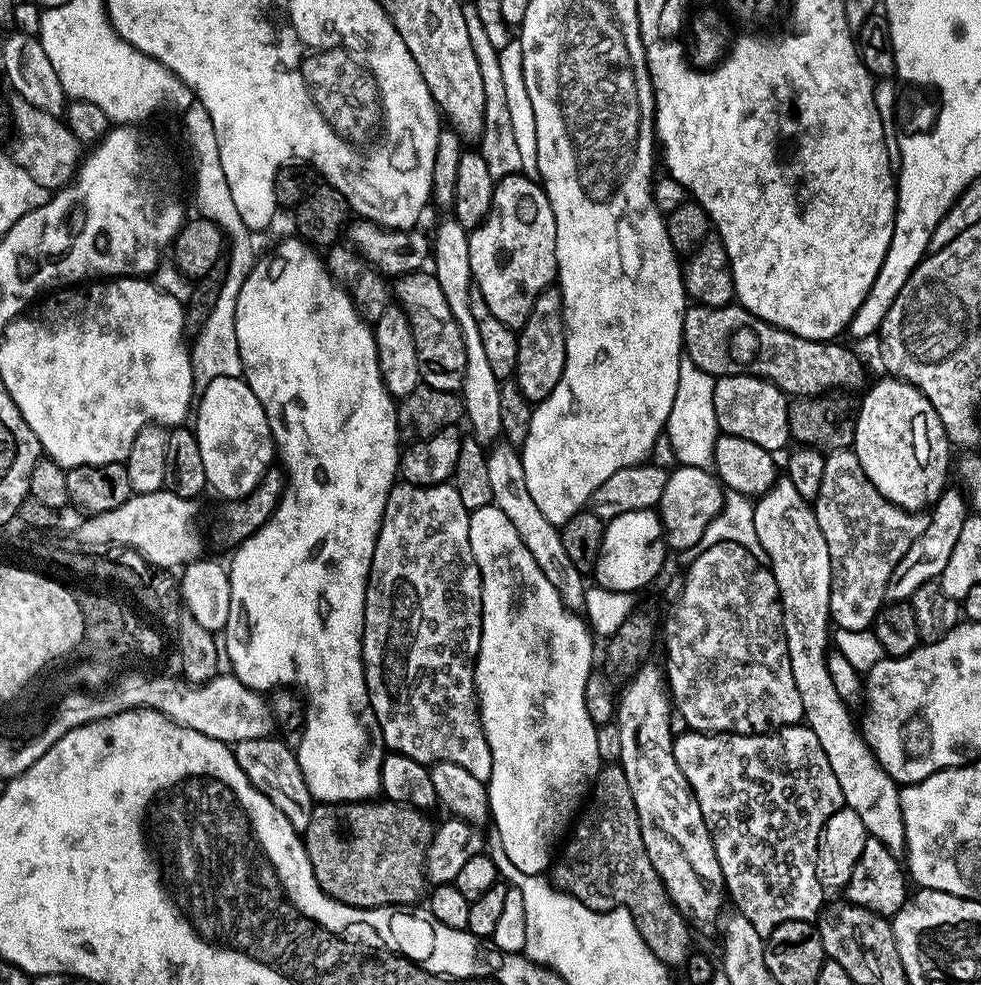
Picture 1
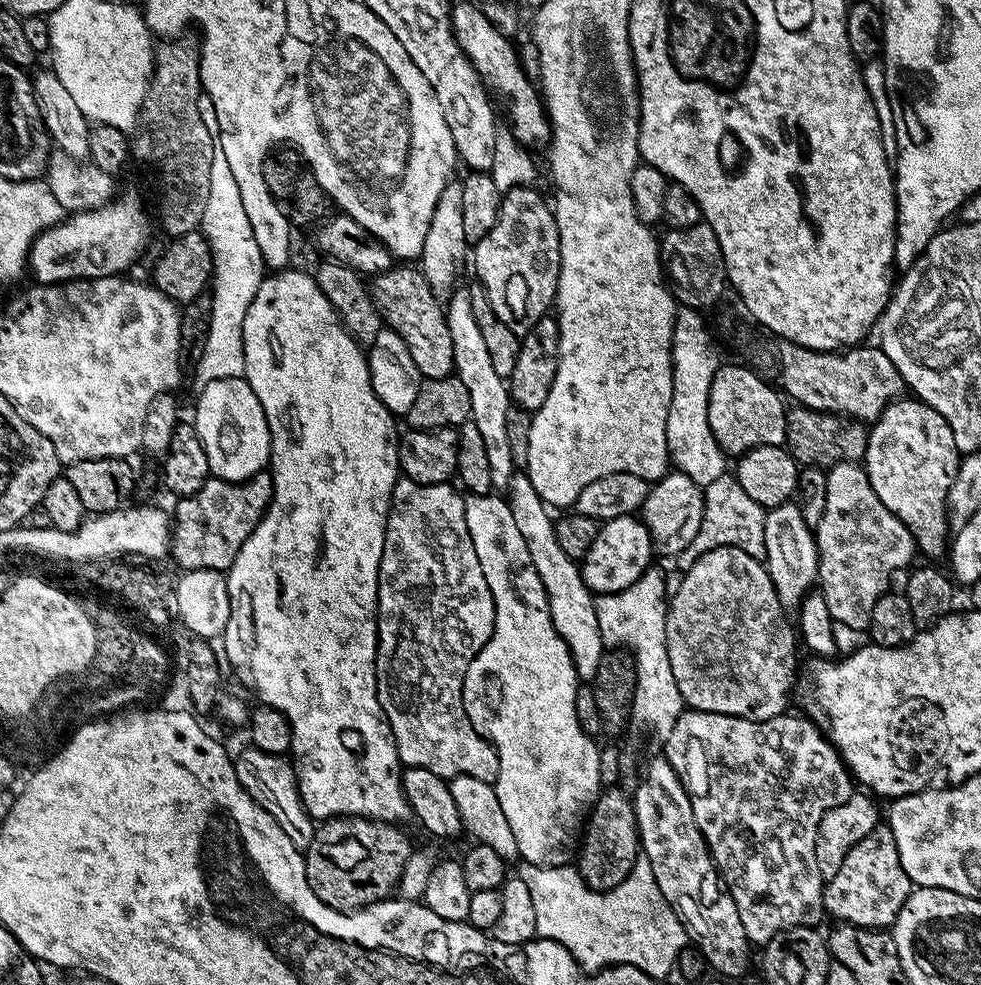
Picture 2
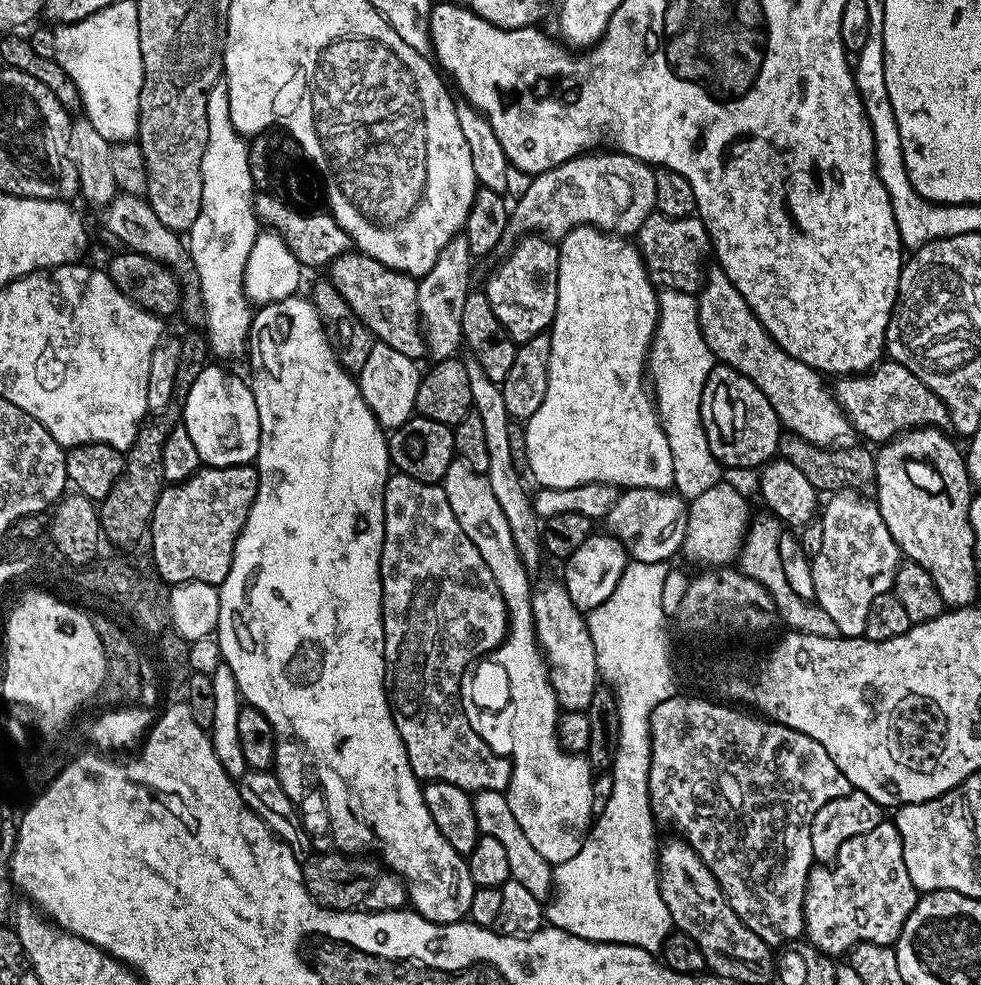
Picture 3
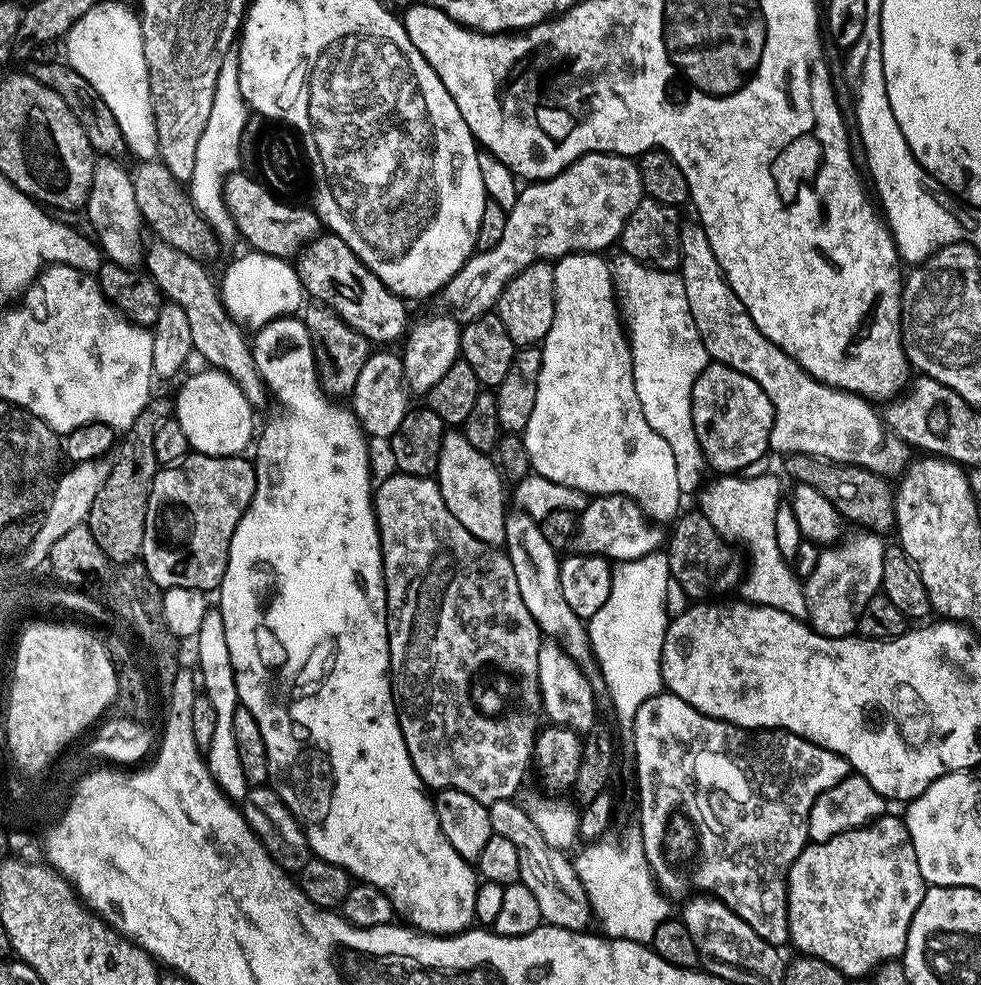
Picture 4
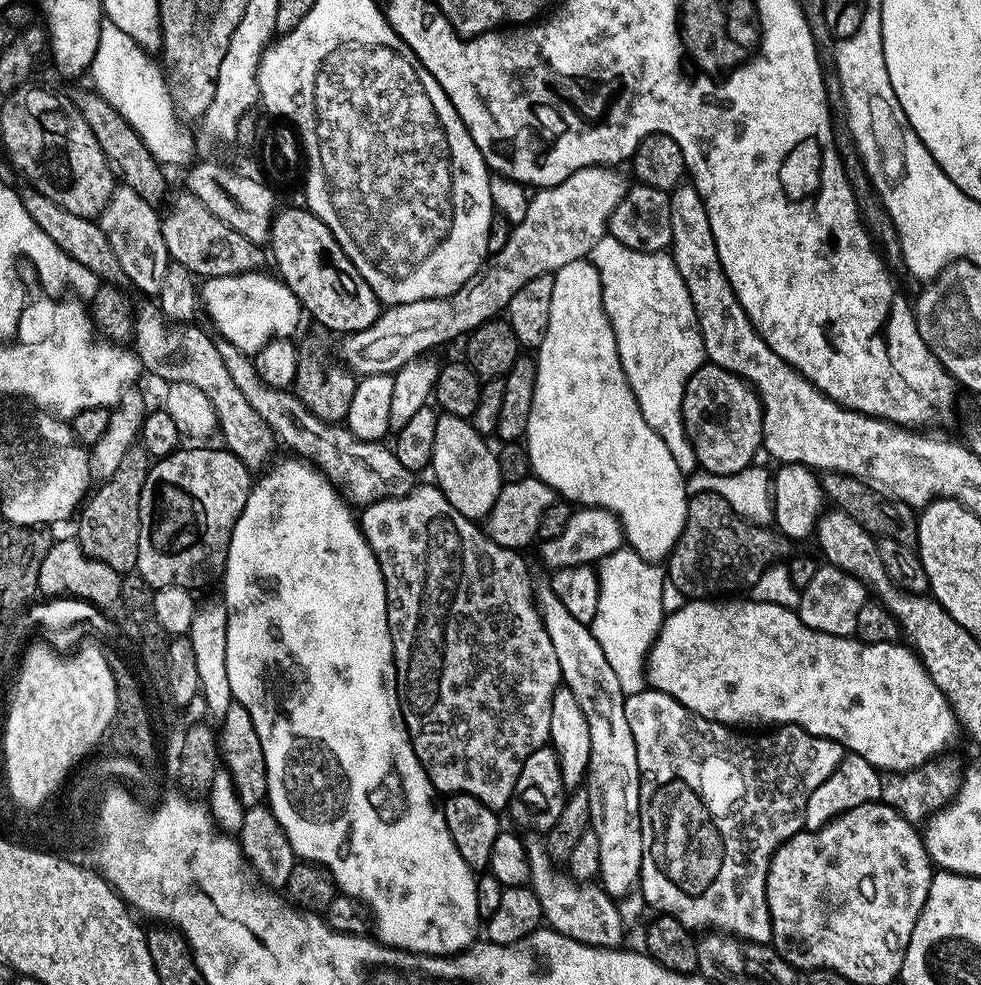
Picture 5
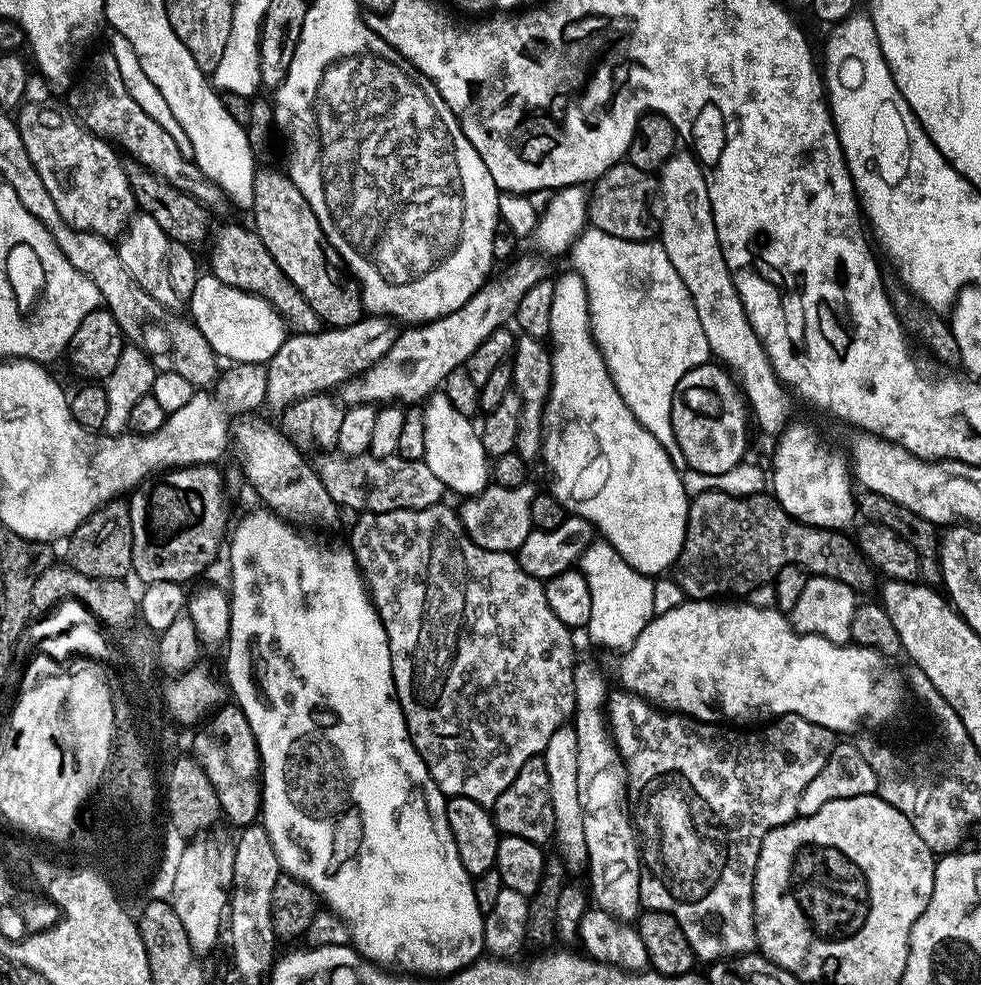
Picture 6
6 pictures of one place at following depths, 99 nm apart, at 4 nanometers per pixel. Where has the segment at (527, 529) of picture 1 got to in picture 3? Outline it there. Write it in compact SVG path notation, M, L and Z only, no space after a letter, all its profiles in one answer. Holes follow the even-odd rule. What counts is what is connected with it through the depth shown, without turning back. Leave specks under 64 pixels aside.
M560 582L535 589L532 613L536 642L544 653L544 662L548 665L548 681L552 683L557 705L566 712L587 712L590 698L594 698L594 690L600 680L600 667L585 613L580 612L574 602L570 602L570 594L566 594Z

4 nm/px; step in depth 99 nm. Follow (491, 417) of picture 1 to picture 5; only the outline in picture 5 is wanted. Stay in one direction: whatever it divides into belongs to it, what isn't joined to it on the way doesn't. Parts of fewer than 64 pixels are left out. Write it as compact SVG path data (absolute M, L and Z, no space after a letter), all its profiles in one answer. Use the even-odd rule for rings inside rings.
M550 586L537 587L534 595L546 634L550 634L554 654L558 654L561 681L572 691L574 698L578 698L578 706L586 717L586 726L590 726L586 787L592 819L590 830L598 834L598 880L609 896L623 898L639 885L642 866L640 771L634 734L630 734L630 722L626 722L625 694L610 662L606 662L606 654L602 654L602 646L598 646L598 638L594 638L591 627L573 618Z

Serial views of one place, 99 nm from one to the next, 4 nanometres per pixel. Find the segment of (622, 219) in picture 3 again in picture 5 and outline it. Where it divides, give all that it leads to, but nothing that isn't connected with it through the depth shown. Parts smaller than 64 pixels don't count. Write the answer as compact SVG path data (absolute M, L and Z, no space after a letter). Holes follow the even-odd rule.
M601 166L583 168L554 186L533 191L528 202L526 218L522 218L522 222L511 225L506 246L502 246L502 250L491 253L483 266L476 271L474 278L466 282L466 286L454 290L454 294L446 298L422 299L419 302L385 307L375 320L374 326L343 337L341 359L345 367L360 378L374 374L393 375L404 364L429 353L426 351L434 347L440 348L451 340L459 341L478 326L482 326L482 322L497 319L507 309L510 298L514 298L514 294L518 294L518 290L522 290L522 286L526 286L530 278L538 278L547 272L554 274L569 262L578 262L591 257L594 246L608 231L608 219L610 214L614 214L614 206L622 202L629 187L629 181L624 181L620 170L612 166Z

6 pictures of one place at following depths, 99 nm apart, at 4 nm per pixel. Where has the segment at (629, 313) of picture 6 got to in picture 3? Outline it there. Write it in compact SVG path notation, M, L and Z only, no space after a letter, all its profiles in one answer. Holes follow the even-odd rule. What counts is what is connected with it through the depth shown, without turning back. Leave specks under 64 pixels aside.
M663 289L659 293L660 320L656 324L656 337L652 339L652 347L648 349L647 375L650 377L650 388L654 393L656 413L660 416L660 425L670 442L670 454L674 462L674 482L672 488L677 496L685 500L696 499L700 494L722 480L722 466L714 458L710 450L710 442L706 442L706 430L702 426L700 403L704 383L714 367L714 357L710 346L702 338L702 330L698 322L697 297L691 292Z

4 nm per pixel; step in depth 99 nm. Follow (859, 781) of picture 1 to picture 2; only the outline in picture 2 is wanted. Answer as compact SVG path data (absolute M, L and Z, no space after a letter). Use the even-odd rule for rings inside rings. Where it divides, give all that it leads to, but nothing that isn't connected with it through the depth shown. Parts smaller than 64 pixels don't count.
M789 502L767 509L765 518L764 559L771 581L774 582L779 604L786 612L795 611L819 579L819 552L813 529L806 526L800 504Z

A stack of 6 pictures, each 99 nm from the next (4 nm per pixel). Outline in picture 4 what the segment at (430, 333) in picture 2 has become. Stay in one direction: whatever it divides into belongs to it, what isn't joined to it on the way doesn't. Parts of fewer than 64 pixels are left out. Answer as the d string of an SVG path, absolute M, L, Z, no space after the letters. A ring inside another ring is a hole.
M331 234L317 236L295 257L294 267L305 293L313 301L337 312L351 328L362 333L373 345L392 346L396 339L399 341L409 331L409 305L364 265L354 250L342 242L342 238Z

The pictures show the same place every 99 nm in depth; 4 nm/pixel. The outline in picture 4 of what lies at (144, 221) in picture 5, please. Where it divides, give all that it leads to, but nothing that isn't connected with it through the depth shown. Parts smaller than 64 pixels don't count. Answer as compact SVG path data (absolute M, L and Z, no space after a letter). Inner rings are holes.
M104 158L97 163L88 195L87 212L100 251L111 263L120 264L124 268L136 268L145 263L146 225L134 198L132 173L127 167L124 169L120 162L112 158Z

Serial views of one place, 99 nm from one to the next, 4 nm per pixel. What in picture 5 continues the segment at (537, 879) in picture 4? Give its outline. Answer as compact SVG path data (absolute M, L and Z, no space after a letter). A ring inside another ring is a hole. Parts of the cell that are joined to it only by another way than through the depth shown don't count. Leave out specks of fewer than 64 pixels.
M529 835L524 840L524 849L530 862L530 887L542 906L547 927L566 938L574 938L574 942L595 948L618 948L625 943L626 921L620 913L620 905L599 883L581 882L567 871L559 872L557 861L552 859L547 843L539 835Z

